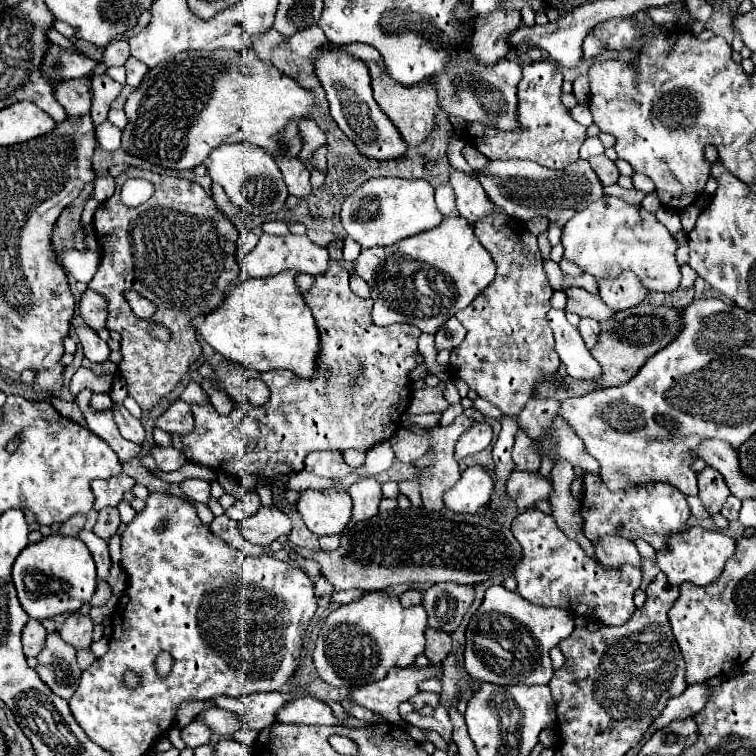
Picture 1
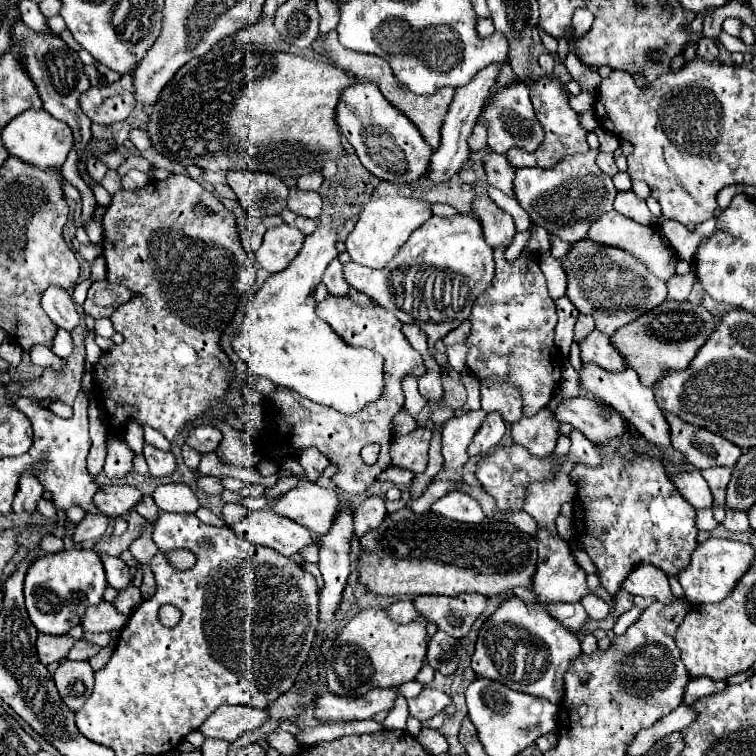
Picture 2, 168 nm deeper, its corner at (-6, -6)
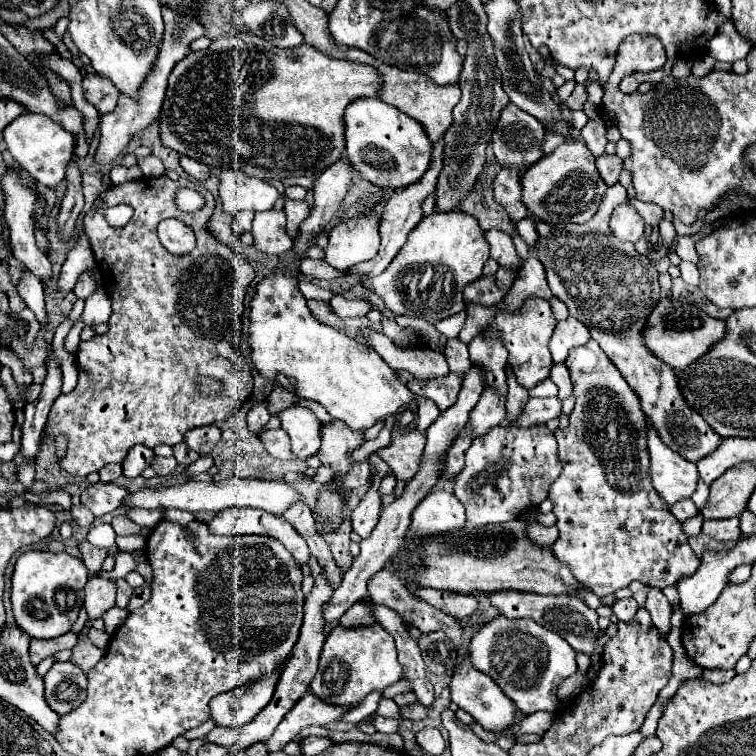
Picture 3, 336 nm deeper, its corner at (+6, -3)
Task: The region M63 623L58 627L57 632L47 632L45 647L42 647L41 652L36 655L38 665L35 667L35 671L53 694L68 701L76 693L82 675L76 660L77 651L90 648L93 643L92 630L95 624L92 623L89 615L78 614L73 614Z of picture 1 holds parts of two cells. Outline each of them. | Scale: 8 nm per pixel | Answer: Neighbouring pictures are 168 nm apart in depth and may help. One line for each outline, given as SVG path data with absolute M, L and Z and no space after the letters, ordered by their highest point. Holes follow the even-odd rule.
M73 614L63 623L57 630L63 642L71 644L76 651L90 648L95 624L92 623L89 615Z
M47 632L45 647L42 647L41 652L36 655L38 665L35 667L35 671L42 679L43 684L46 684L53 694L67 701L76 693L82 675L81 668L77 664L76 654L75 648L71 644L63 642L58 632Z

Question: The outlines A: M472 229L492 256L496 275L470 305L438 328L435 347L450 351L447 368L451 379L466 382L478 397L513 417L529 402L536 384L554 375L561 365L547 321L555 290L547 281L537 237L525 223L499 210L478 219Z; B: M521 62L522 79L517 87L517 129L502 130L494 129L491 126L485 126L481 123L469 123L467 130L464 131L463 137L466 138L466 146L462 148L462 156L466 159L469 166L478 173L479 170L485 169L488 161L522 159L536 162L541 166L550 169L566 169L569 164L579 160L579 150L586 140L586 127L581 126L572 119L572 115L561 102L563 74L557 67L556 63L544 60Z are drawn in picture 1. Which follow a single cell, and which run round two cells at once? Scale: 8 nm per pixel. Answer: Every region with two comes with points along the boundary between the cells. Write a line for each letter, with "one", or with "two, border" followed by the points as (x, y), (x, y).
A: two, border (454, 317), (465, 329), (466, 333), (460, 343), (450, 351)
B: two, border (468, 142), (479, 151), (489, 160)

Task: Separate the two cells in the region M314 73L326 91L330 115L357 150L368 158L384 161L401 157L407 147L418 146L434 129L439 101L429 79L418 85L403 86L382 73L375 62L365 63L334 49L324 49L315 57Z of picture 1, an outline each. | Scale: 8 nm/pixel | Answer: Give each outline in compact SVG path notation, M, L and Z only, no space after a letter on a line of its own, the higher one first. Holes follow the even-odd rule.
M324 49L315 57L314 73L326 91L330 115L361 154L384 161L406 153L407 144L400 132L374 100L367 63L342 51Z
M368 62L367 66L374 100L396 126L407 147L418 146L434 129L435 115L437 108L439 108L436 88L429 82L429 79L418 82L418 85L403 86L400 82L395 82L394 79L390 78L389 74L382 73L375 62Z

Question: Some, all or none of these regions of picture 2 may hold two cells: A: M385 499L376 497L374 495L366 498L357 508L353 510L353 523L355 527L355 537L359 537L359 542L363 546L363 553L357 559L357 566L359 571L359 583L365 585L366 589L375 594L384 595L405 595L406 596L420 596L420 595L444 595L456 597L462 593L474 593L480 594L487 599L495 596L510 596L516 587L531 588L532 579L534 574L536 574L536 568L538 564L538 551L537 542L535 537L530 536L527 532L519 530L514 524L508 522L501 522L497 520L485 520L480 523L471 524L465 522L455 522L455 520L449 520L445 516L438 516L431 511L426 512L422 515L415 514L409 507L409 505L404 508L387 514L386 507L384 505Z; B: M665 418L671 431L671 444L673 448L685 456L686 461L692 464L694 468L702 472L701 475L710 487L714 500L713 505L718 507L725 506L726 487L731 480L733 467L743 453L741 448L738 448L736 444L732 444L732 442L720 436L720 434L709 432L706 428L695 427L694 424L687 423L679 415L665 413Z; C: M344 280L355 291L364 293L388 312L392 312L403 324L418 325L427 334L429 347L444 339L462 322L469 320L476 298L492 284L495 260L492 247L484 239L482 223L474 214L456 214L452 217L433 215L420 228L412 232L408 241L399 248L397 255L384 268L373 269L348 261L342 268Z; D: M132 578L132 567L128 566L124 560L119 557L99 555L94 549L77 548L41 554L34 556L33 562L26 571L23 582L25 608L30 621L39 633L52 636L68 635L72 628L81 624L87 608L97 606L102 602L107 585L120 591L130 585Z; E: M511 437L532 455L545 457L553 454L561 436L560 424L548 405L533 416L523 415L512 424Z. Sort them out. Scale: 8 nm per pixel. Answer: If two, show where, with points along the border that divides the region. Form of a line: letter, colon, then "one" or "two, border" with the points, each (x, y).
A: two, border (387, 514), (378, 527), (366, 531), (359, 537)
B: two, border (732, 467), (708, 466), (700, 470)
C: one
D: two, border (101, 555), (101, 563), (107, 584)
E: one

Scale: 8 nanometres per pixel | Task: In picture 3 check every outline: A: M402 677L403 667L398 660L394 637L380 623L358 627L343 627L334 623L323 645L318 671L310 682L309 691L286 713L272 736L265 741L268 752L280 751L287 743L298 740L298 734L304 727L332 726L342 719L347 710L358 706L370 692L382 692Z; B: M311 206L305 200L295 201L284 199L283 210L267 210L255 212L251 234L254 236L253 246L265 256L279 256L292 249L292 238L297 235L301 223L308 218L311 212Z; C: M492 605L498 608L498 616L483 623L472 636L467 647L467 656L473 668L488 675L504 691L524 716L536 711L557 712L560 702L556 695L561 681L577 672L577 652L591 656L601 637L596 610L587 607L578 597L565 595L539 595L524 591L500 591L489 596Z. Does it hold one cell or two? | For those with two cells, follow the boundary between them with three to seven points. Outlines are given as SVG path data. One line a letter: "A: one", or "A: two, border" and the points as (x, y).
A: two, border (309, 689), (316, 696), (347, 709)
B: two, border (283, 210), (282, 212), (286, 220), (285, 229), (291, 239)
C: two, border (499, 614), (501, 613), (509, 618), (532, 618), (540, 625), (557, 632), (577, 651)

